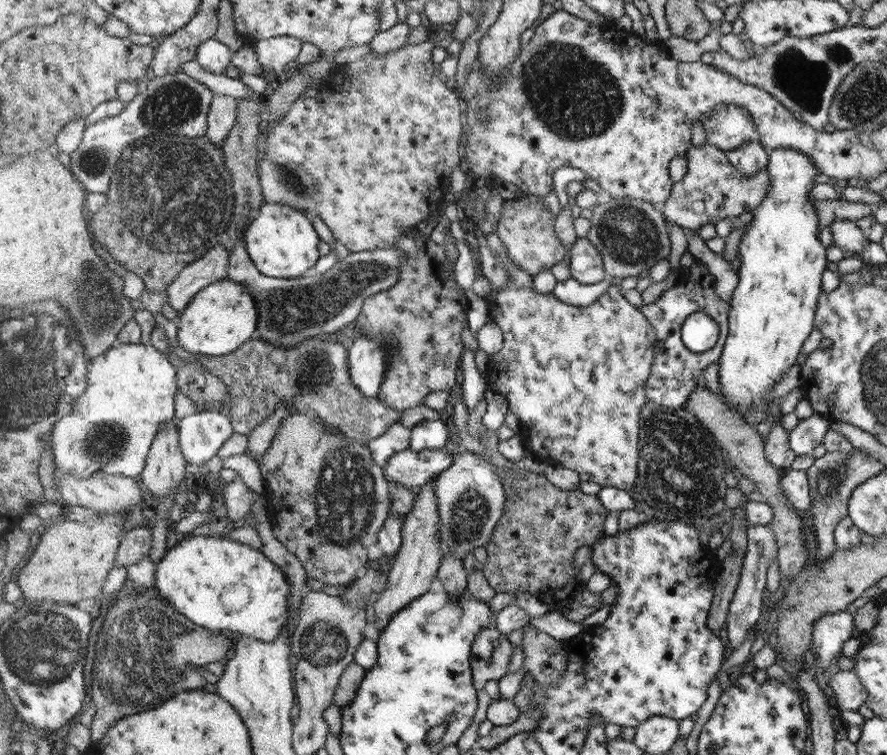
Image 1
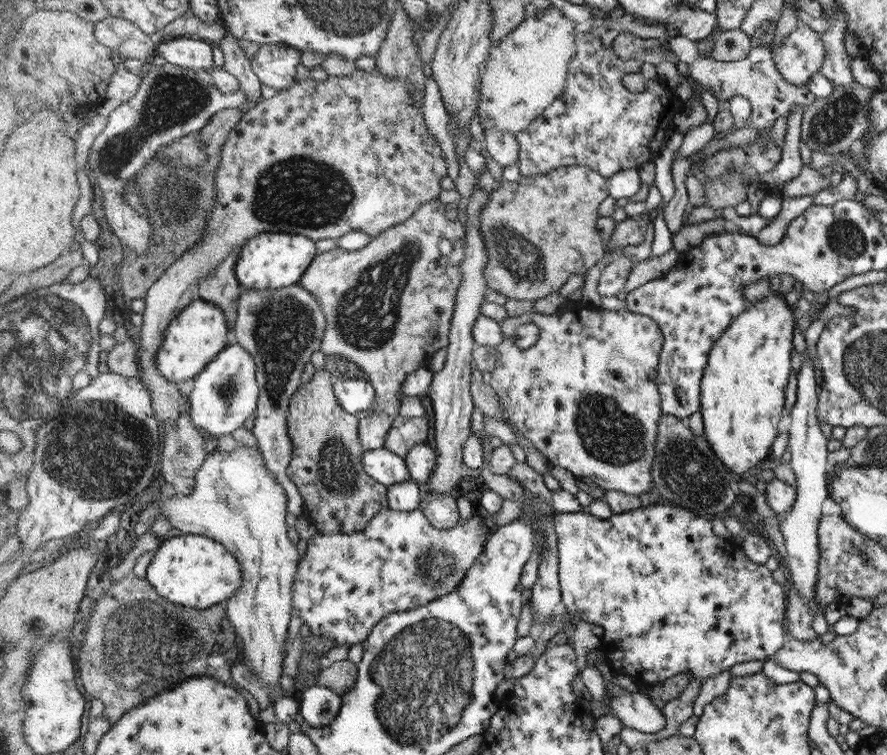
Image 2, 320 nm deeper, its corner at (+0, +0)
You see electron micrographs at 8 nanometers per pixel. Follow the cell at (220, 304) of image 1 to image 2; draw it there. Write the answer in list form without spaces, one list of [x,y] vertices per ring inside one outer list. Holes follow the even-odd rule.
[[[197,297],[168,327],[167,337],[157,356],[160,372],[170,382],[176,384],[195,379],[204,372],[222,349],[233,342],[231,335],[222,307],[215,302]]]

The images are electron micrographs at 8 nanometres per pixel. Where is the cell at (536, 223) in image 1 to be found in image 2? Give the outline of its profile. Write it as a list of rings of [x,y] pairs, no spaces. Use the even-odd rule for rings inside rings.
[[[567,166],[514,182],[502,179],[482,212],[488,260],[487,286],[514,300],[537,301],[559,290],[572,274],[583,275],[604,256],[604,240],[596,228],[598,206],[608,198],[608,179],[587,166]]]

